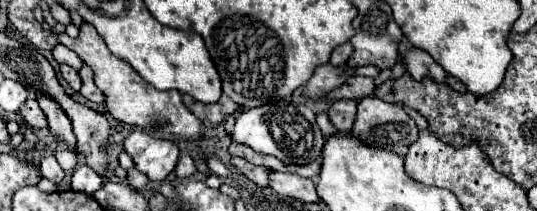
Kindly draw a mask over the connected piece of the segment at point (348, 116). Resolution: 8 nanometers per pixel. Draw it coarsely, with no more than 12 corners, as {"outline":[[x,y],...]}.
{"outline":[[355,99],[335,101],[327,113],[337,131],[349,133]]}

